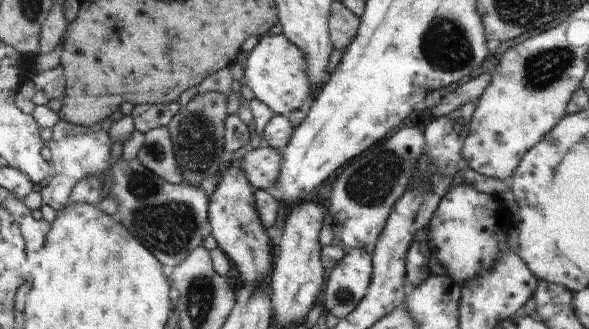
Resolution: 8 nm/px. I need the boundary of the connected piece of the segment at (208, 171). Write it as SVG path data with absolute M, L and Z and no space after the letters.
M203 92L195 95L171 119L166 129L169 131L177 166L183 176L183 183L200 188L205 178L215 176L222 165L221 156L225 152L224 126L227 118L227 96L221 92Z

